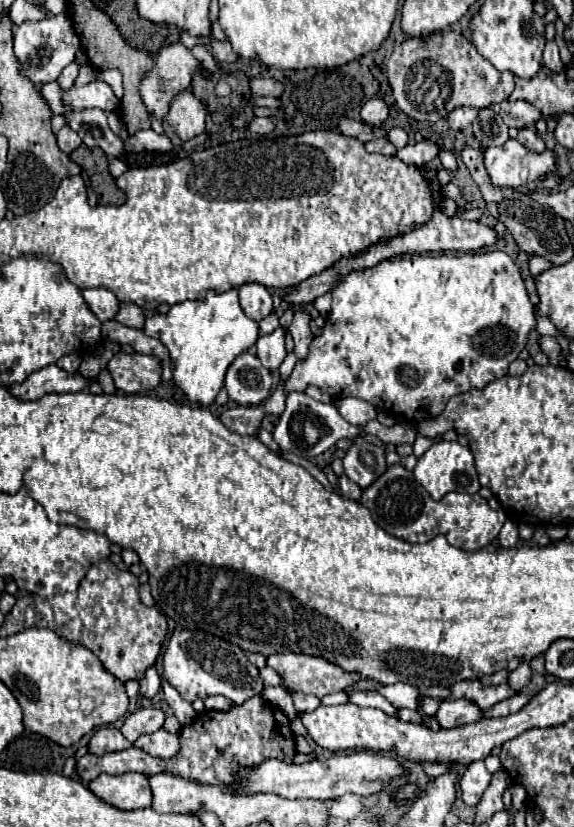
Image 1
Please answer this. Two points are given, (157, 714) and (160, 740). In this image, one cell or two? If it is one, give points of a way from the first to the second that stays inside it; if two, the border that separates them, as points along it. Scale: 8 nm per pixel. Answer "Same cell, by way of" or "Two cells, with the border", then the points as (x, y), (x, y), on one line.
Two cells, with the border (132, 744), (135, 743), (135, 741), (137, 741), (137, 739), (139, 739), (141, 735), (155, 733), (155, 731), (159, 731), (159, 729), (163, 728)

